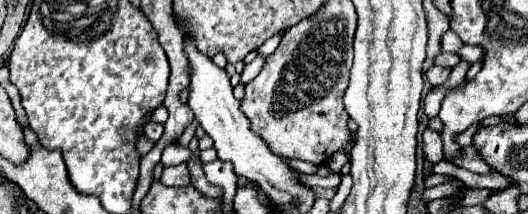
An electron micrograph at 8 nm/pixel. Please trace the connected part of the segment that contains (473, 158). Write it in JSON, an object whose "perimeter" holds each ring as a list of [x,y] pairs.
{"perimeter":[[[463,147],[463,157],[459,159],[451,159],[453,165],[457,167],[463,167],[463,169],[469,169],[473,173],[491,173],[491,169],[485,165],[485,161],[481,159],[481,155],[475,151],[475,147]]]}

